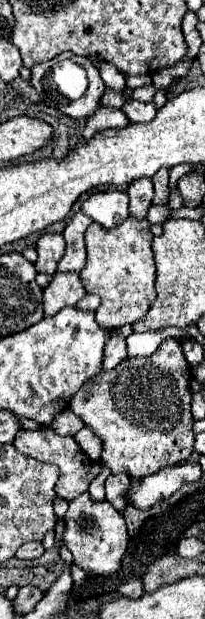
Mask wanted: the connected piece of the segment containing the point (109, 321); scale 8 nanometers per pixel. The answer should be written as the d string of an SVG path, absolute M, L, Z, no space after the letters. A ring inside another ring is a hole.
M132 215L112 229L104 229L98 223L92 223L86 229L88 261L86 267L80 271L80 279L86 293L94 293L102 299L100 307L96 309L96 323L100 327L116 329L122 325L136 323L144 319L148 307L154 303L156 263L152 239L154 235L150 231L148 219L132 219Z

